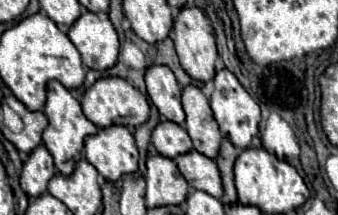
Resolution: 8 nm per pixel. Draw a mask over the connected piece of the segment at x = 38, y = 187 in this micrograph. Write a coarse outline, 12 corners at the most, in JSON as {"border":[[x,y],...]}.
{"border":[[44,146],[28,154],[20,186],[42,196],[56,168]]}

